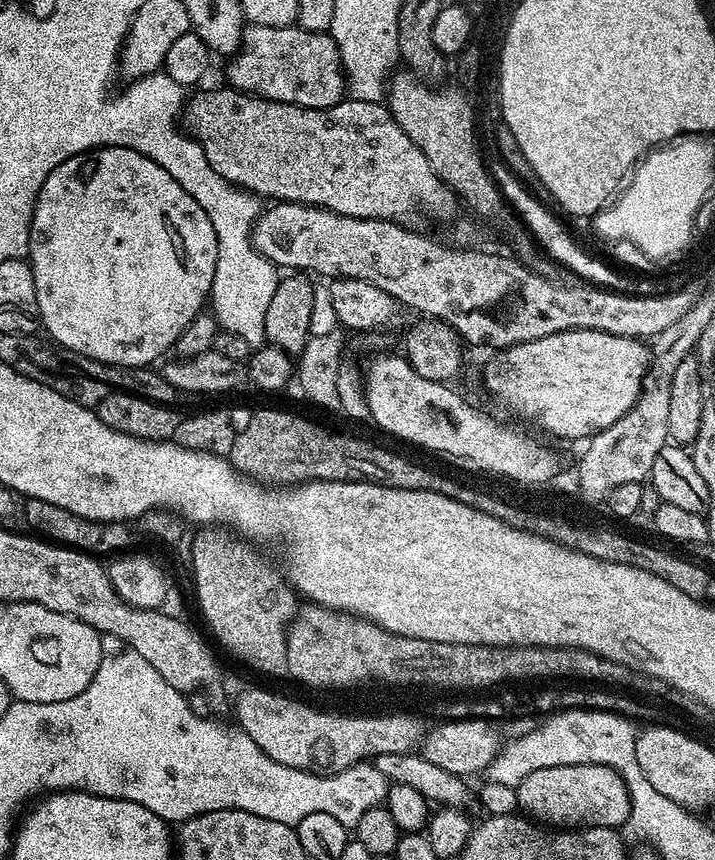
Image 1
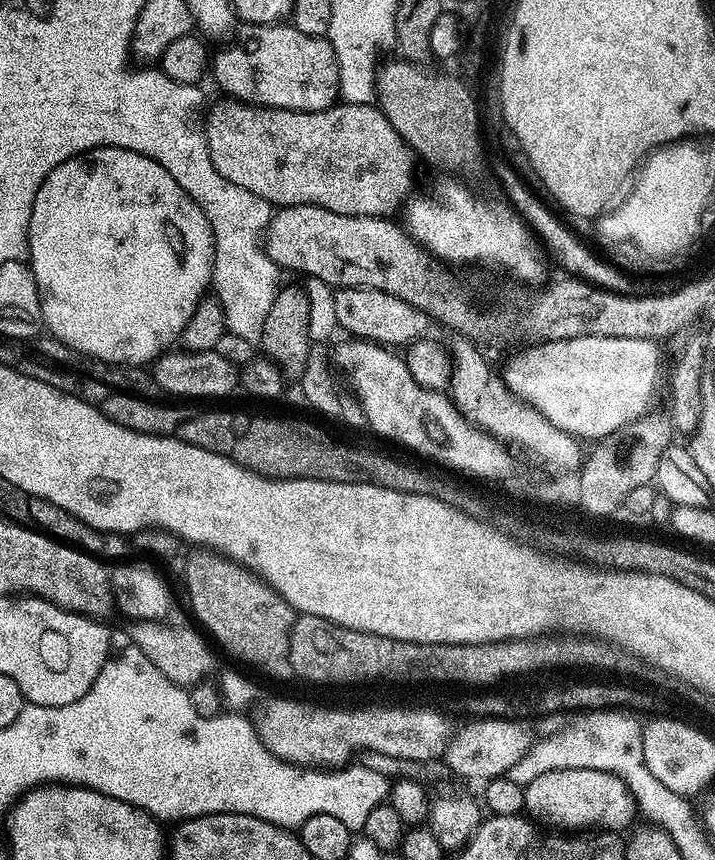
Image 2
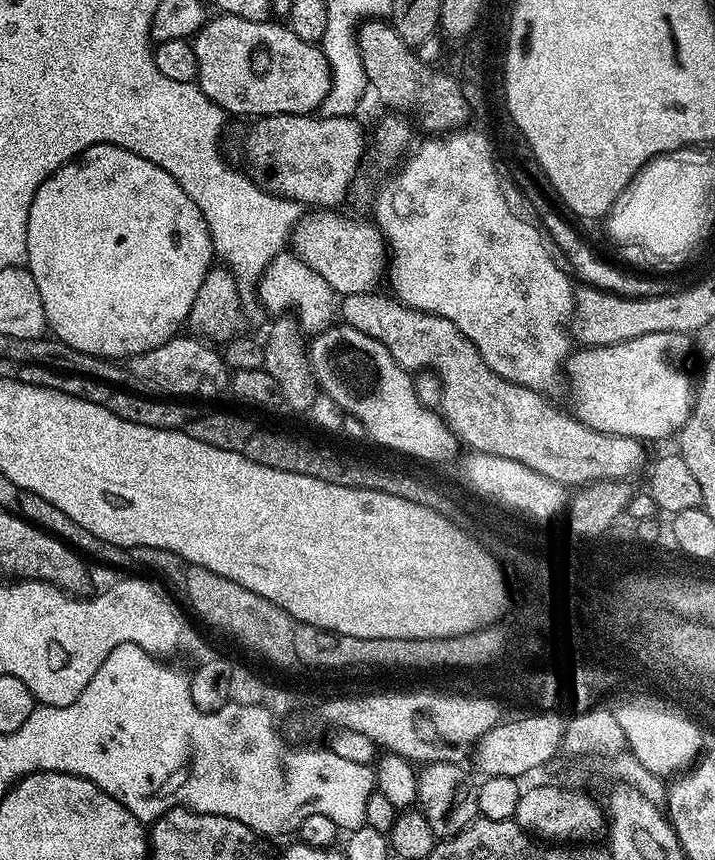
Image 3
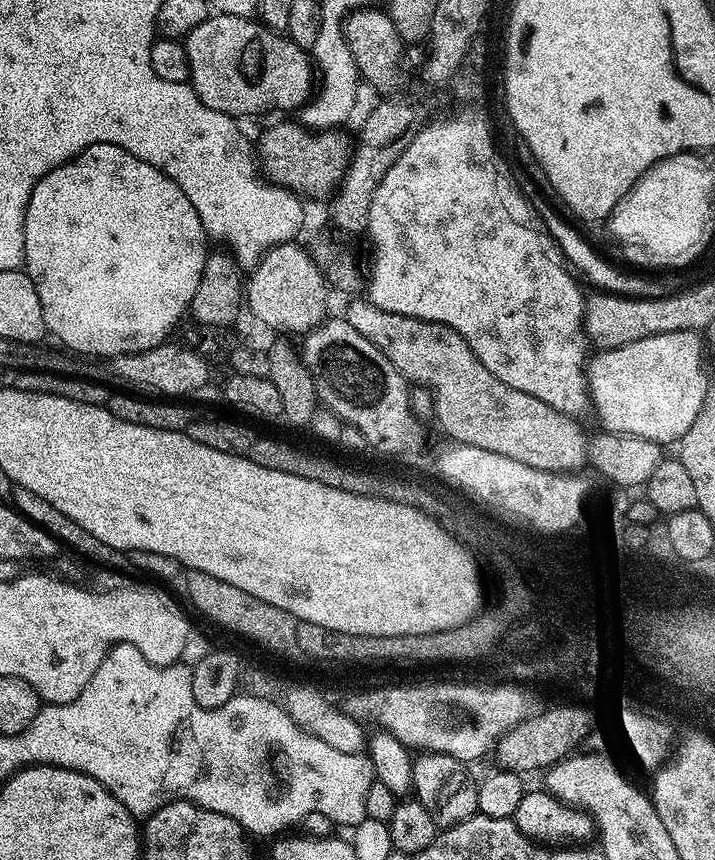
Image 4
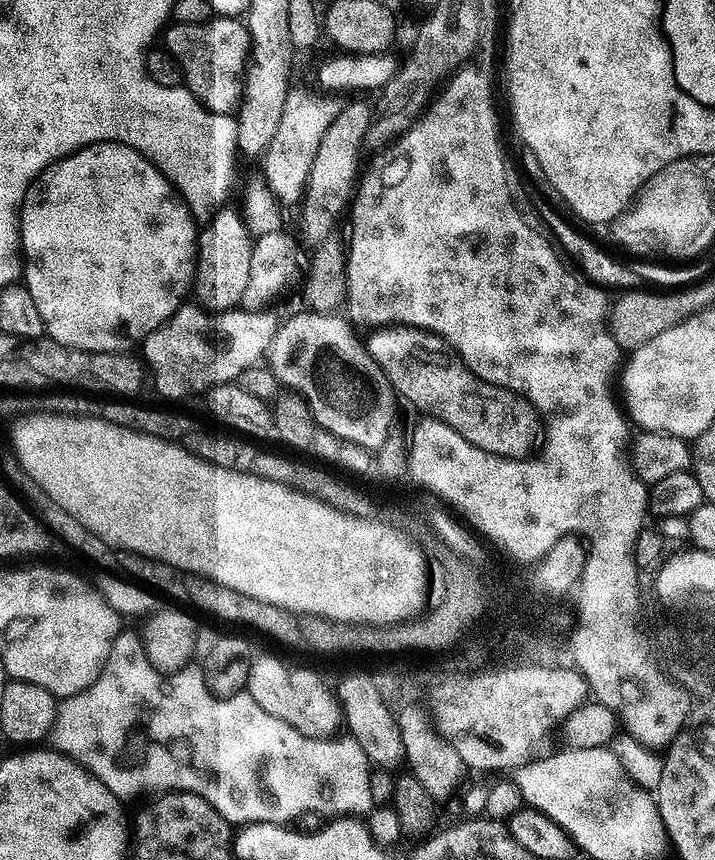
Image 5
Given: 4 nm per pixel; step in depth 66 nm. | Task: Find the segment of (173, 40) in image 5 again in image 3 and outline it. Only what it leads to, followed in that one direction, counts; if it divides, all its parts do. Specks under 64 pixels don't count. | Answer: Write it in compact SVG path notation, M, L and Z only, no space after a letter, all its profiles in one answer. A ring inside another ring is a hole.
M216 14L200 27L192 40L192 49L198 62L195 83L200 85L208 100L231 115L233 112L236 116L267 118L312 114L319 109L332 85L332 71L324 57L323 47L302 42L302 38L298 38L284 22L247 20L241 16ZM236 43L240 45L232 56L232 44Z

